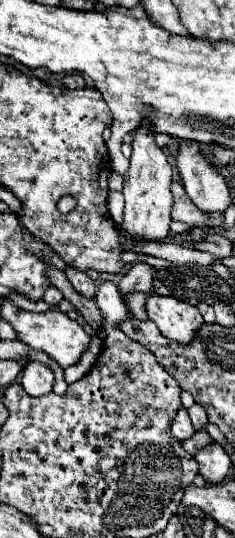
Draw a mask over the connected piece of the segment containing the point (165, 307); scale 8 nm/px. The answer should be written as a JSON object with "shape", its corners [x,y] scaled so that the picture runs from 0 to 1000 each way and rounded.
{"shape":[[[634,545],[617,574],[626,574],[634,593],[668,600],[677,615],[711,630],[736,630],[762,638],[804,638],[838,608],[864,600],[864,589],[838,571],[745,552],[694,552],[668,545]]]}

